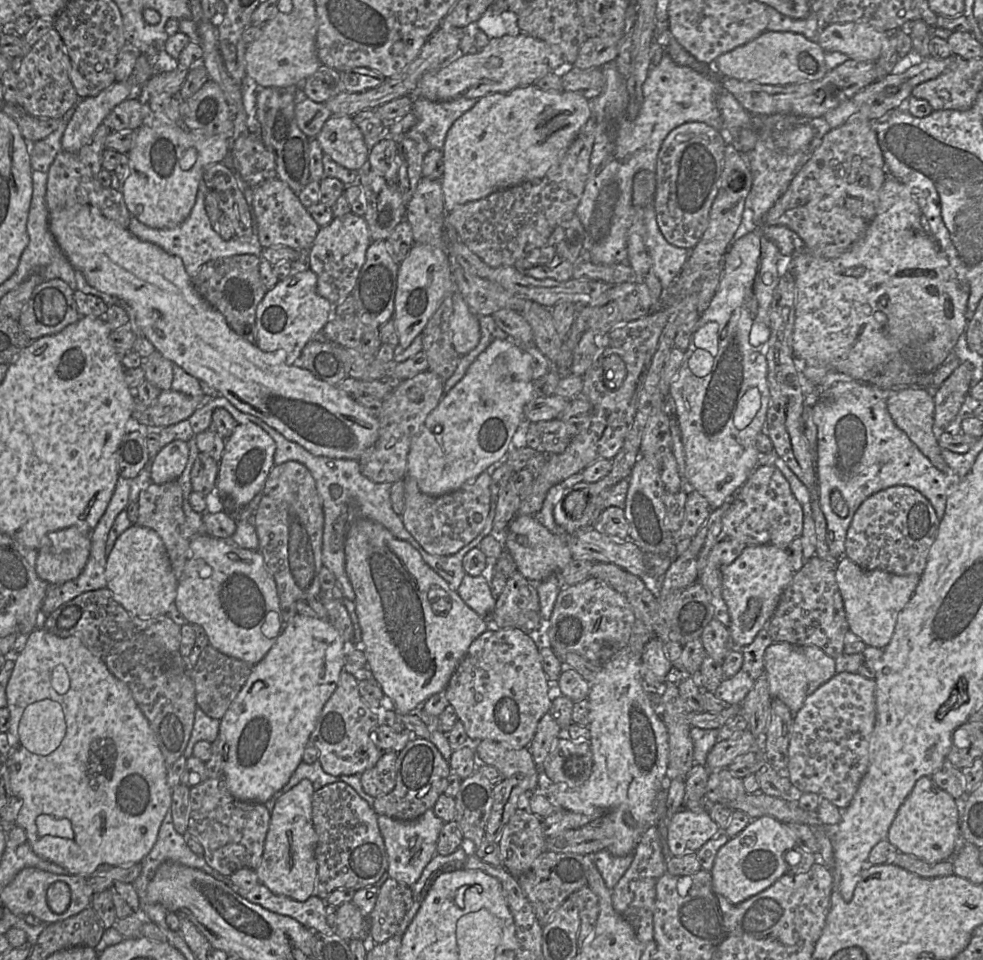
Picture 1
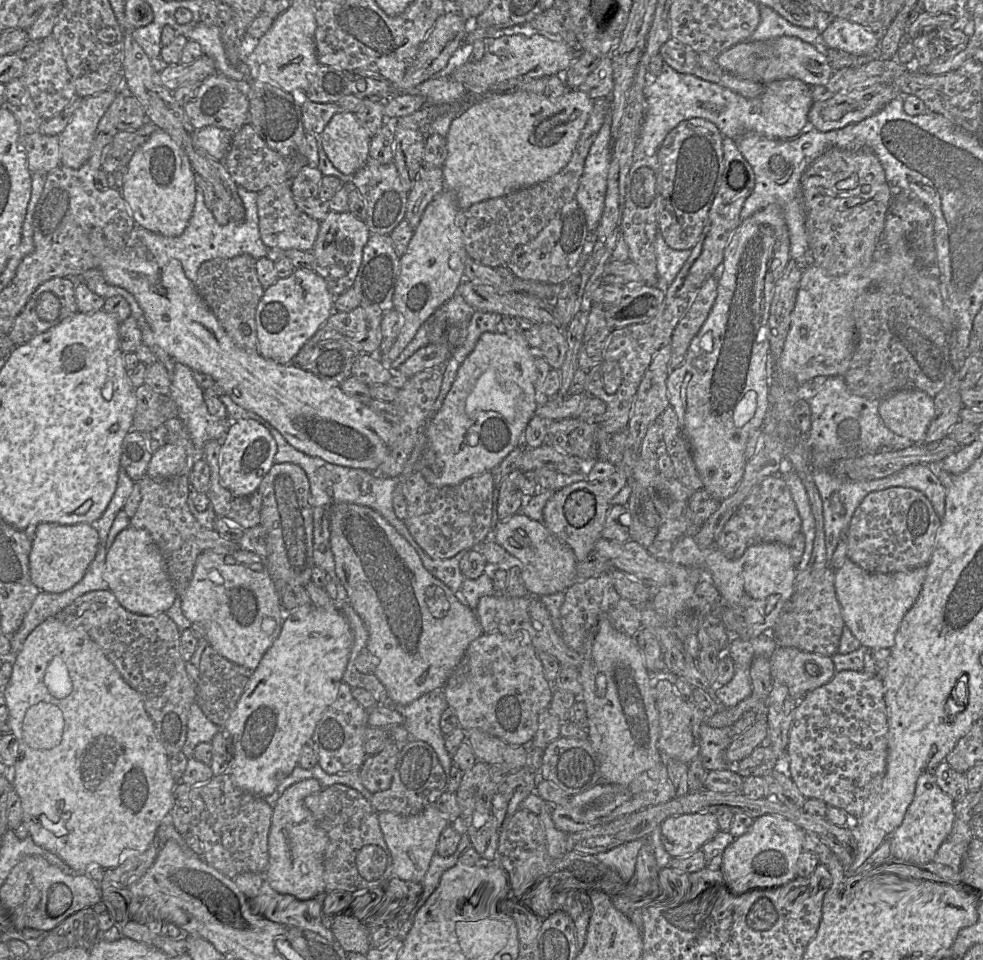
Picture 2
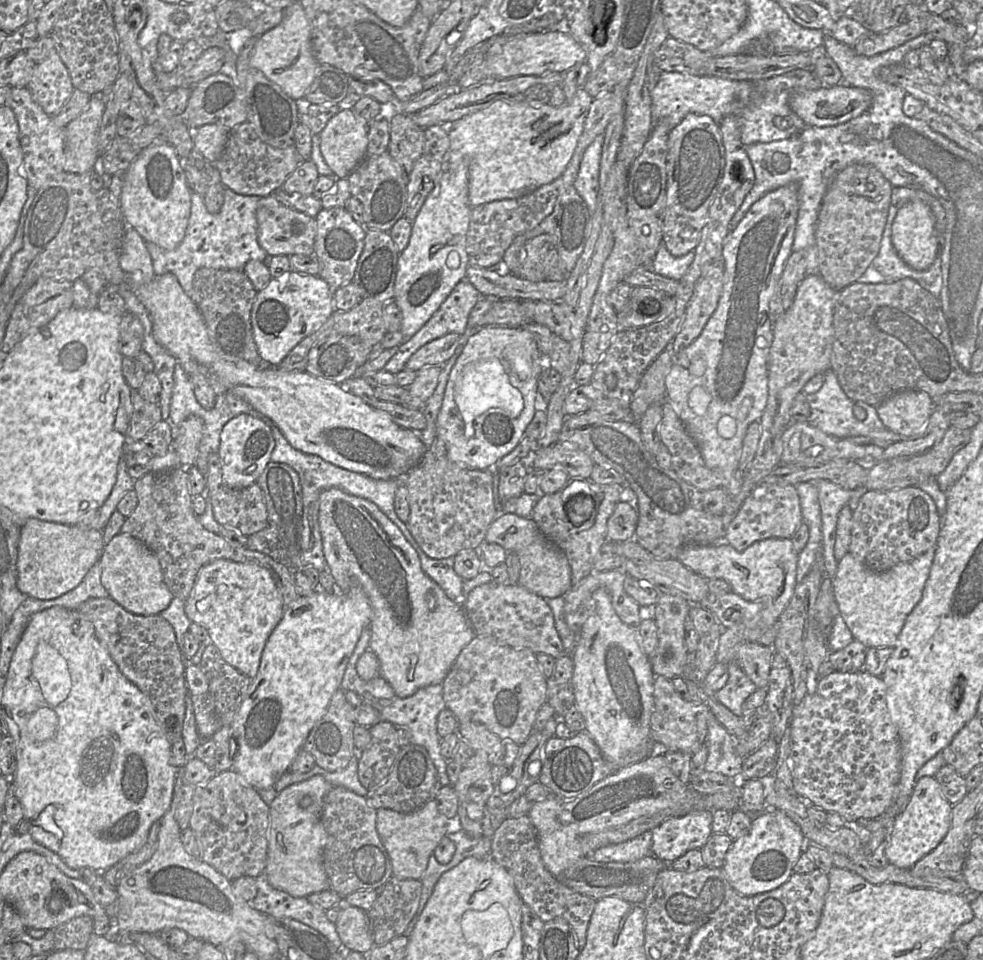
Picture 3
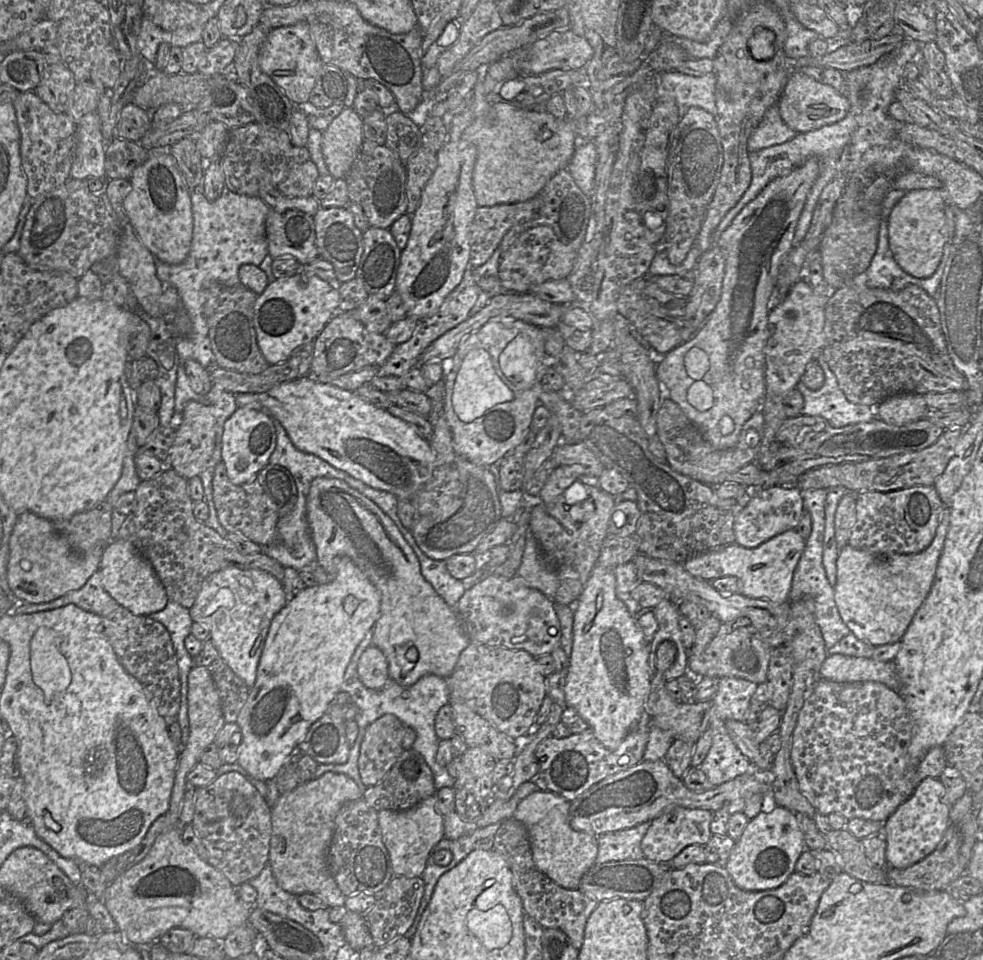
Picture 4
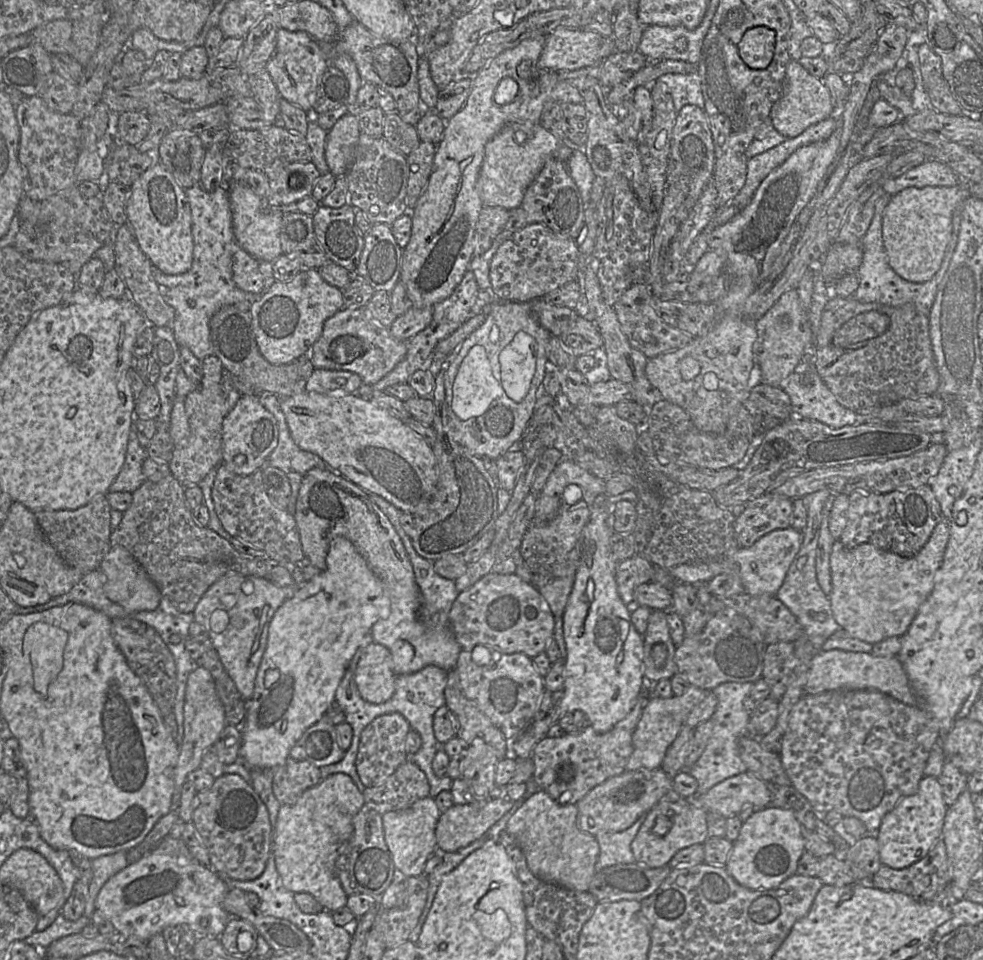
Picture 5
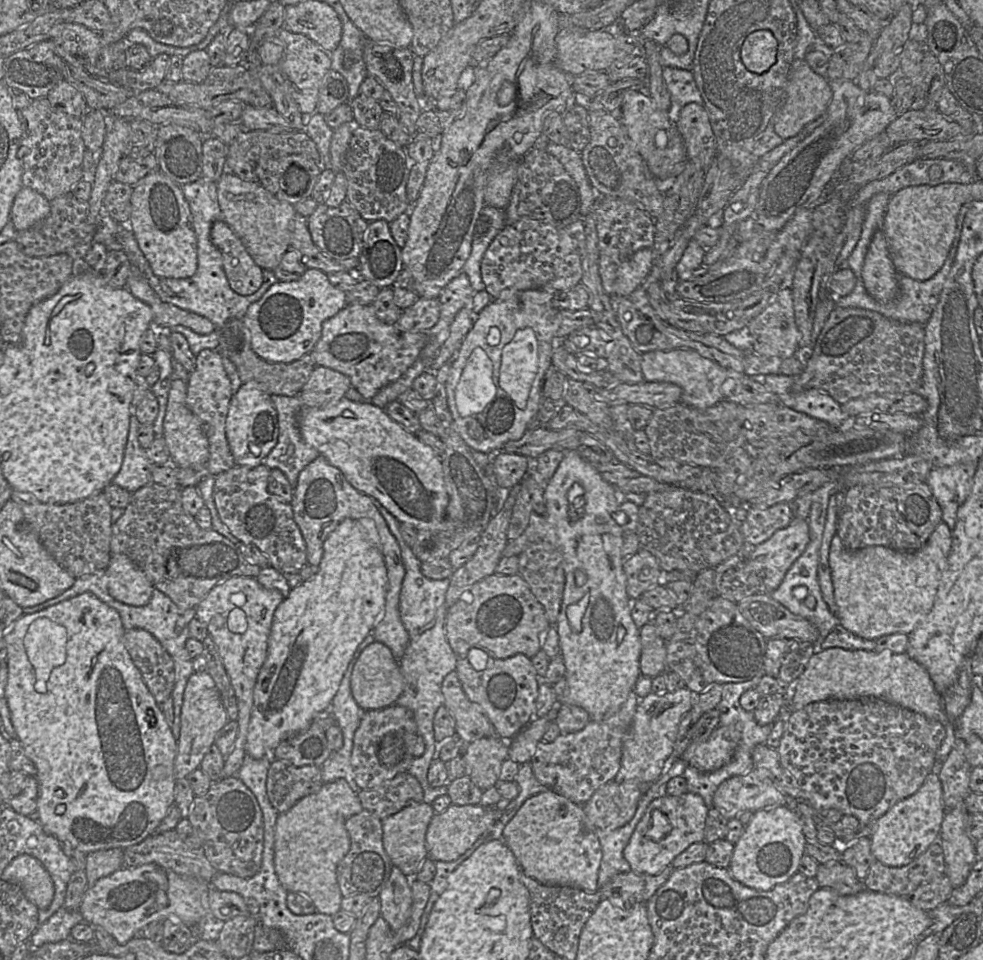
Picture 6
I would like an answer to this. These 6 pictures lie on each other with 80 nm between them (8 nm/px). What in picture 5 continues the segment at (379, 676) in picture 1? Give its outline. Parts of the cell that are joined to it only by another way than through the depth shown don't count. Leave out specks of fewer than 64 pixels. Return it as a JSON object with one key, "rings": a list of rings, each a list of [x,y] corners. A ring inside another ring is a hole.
{"rings":[[[313,468],[306,473],[306,475],[304,476],[304,478],[302,480],[301,487],[299,489],[299,494],[297,497],[297,501],[296,501],[294,518],[296,520],[297,527],[299,530],[300,540],[301,540],[304,555],[312,566],[317,567],[321,571],[324,571],[326,569],[326,556],[328,553],[330,542],[334,538],[336,538],[338,536],[342,536],[342,537],[347,538],[348,540],[350,540],[353,543],[353,545],[355,546],[357,551],[366,560],[370,569],[382,582],[384,588],[386,589],[387,595],[389,597],[389,609],[387,612],[387,616],[380,618],[373,625],[373,627],[371,629],[371,634],[372,634],[374,642],[385,646],[391,652],[392,659],[393,659],[393,671],[396,675],[412,674],[412,673],[418,672],[419,670],[423,669],[424,667],[426,667],[428,665],[438,666],[439,668],[442,668],[443,670],[445,670],[447,672],[455,669],[457,660],[458,660],[458,656],[461,651],[461,647],[458,644],[458,642],[456,641],[453,633],[450,630],[449,619],[448,619],[447,627],[427,627],[426,624],[424,624],[422,622],[422,620],[420,619],[419,611],[420,611],[420,607],[421,607],[421,597],[420,597],[418,586],[416,584],[415,574],[414,574],[410,559],[407,555],[407,552],[404,548],[404,545],[403,545],[399,535],[395,531],[391,522],[389,521],[387,516],[381,511],[381,509],[370,500],[366,491],[364,491],[363,489],[361,489],[360,487],[358,487],[357,485],[352,483],[351,481],[347,480],[345,477],[340,475],[338,472],[332,472],[332,471],[320,469],[320,468]]]}

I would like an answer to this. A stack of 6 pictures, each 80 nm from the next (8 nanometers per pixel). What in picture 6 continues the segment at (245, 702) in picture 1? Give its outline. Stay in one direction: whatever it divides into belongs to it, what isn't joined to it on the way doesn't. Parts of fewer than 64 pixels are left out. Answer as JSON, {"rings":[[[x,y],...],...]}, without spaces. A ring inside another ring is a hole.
{"rings":[[[346,519],[342,521],[326,538],[323,545],[323,557],[318,571],[308,580],[291,589],[289,595],[284,598],[275,610],[271,631],[268,639],[268,651],[265,662],[263,663],[257,676],[253,694],[253,705],[251,710],[250,722],[248,726],[245,752],[255,759],[261,759],[264,756],[271,756],[274,749],[280,742],[305,731],[312,724],[313,718],[319,712],[324,711],[331,703],[340,686],[345,671],[353,659],[354,654],[366,638],[367,635],[373,634],[375,625],[380,618],[386,606],[386,596],[388,591],[388,575],[384,557],[380,551],[379,536],[375,526],[370,520]]]}

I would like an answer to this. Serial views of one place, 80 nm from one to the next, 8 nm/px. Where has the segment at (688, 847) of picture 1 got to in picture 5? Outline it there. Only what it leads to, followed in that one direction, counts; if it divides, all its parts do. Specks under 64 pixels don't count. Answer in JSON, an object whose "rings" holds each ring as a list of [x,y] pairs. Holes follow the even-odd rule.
{"rings":[[[681,798],[677,801],[660,800],[646,815],[631,843],[636,862],[657,868],[669,863],[681,849],[693,844],[703,844],[708,838],[707,812],[701,807]]]}

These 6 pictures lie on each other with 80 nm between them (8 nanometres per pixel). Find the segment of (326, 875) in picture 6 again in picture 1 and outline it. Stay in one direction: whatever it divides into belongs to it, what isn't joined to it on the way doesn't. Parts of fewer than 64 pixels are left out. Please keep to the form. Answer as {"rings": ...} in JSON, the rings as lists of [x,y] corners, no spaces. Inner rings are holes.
{"rings":[[[301,780],[277,799],[271,813],[264,852],[255,870],[261,884],[276,895],[304,902],[314,895],[317,878],[315,848],[318,835],[313,824],[313,784]]]}

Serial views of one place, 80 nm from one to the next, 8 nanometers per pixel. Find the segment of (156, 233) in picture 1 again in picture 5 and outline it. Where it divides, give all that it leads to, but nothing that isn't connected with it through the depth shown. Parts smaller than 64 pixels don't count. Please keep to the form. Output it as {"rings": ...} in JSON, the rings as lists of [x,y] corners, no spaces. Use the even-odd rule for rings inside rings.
{"rings":[[[195,184],[185,189],[185,196],[191,210],[192,266],[186,273],[167,275],[152,265],[152,273],[164,301],[175,310],[172,331],[178,346],[189,348],[202,362],[206,357],[214,354],[210,333],[212,316],[224,306],[240,302],[254,303],[276,280],[273,275],[273,262],[259,261],[259,270],[264,277],[262,291],[247,293],[235,285],[232,279],[232,256],[239,245],[233,233],[228,185],[207,192],[200,184]]]}

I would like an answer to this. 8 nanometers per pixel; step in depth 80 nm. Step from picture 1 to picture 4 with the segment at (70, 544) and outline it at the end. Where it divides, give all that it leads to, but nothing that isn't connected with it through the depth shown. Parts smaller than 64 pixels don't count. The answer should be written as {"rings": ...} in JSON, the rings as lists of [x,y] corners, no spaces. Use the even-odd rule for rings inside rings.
{"rings":[[[30,511],[22,512],[18,514],[9,538],[7,565],[9,587],[18,602],[31,604],[51,602],[83,587],[99,569],[104,549],[105,547],[95,547],[85,553],[76,553],[66,538],[56,531],[52,521]]]}

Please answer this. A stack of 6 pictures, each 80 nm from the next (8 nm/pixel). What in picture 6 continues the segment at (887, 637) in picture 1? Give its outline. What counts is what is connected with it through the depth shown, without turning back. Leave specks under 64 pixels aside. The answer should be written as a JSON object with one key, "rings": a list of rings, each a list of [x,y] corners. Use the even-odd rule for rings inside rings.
{"rings":[[[943,521],[926,543],[913,552],[878,545],[849,550],[835,535],[829,551],[829,567],[839,624],[869,640],[894,633],[912,633],[933,607],[951,546],[951,530]]]}

